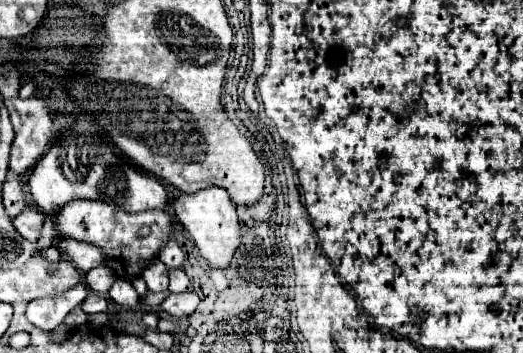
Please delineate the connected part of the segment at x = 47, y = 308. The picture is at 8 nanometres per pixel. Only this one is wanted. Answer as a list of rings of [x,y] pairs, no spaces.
[[[78,283],[76,287],[64,293],[58,293],[54,297],[42,297],[42,299],[30,301],[26,309],[26,317],[38,329],[44,329],[44,331],[56,329],[58,325],[64,323],[66,315],[86,299],[86,295],[88,295],[88,287],[84,283]]]

